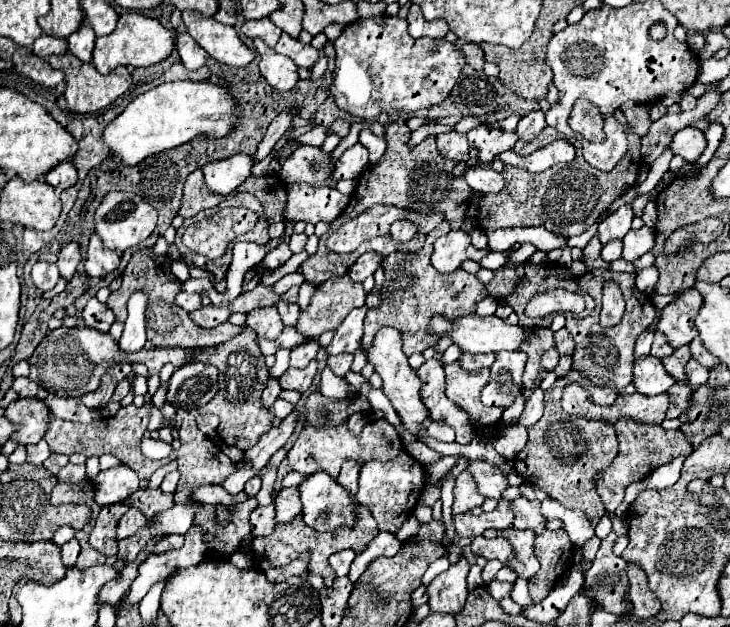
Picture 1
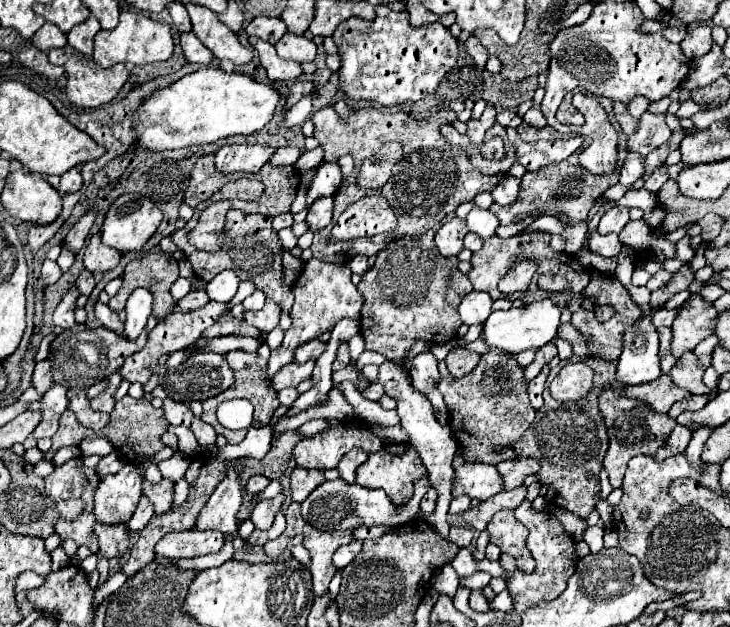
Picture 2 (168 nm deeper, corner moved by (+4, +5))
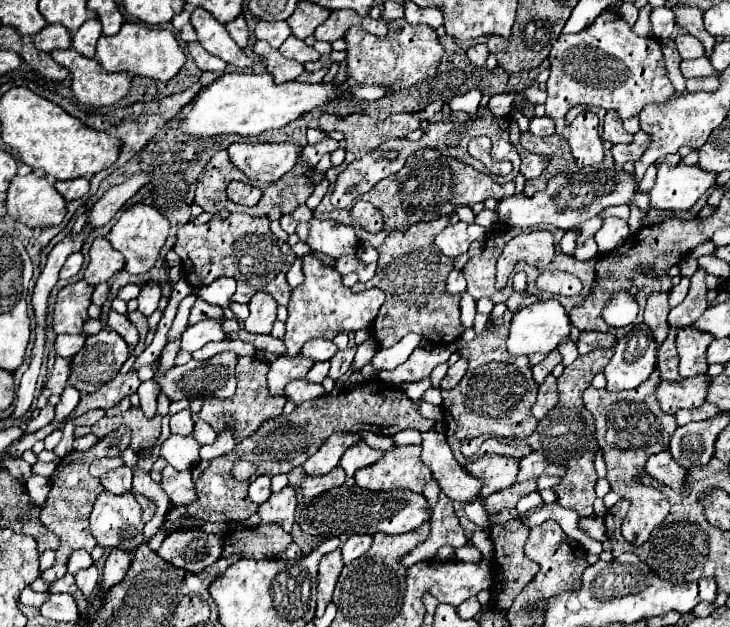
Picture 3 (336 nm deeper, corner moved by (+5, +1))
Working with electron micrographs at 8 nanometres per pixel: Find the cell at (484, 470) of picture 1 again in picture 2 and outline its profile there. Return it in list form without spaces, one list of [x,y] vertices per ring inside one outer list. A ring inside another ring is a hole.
[[[534,459],[502,461],[502,463],[496,465],[496,469],[504,479],[504,489],[516,489],[516,487],[522,485],[526,475],[538,471],[538,461],[534,461]]]

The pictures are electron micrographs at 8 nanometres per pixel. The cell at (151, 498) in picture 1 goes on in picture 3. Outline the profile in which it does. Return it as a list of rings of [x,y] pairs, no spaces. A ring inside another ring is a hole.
[[[171,465],[163,469],[163,481],[161,487],[169,495],[173,505],[189,505],[197,499],[197,491],[191,479],[191,471],[175,471]]]

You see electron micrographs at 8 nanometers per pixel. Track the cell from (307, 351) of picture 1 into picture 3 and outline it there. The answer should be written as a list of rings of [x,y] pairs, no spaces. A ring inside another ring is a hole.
[[[309,339],[301,353],[313,361],[327,361],[337,353],[337,345],[329,339]]]

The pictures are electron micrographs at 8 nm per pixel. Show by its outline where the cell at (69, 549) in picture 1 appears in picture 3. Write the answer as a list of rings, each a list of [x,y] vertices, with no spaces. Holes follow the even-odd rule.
[[[77,549],[77,551],[73,551],[73,555],[69,559],[69,573],[75,575],[79,569],[87,569],[91,565],[93,565],[91,555],[87,551],[83,551],[83,549]]]

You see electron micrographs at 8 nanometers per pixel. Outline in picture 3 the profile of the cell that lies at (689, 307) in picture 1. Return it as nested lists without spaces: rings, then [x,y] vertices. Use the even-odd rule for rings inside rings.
[[[683,327],[677,331],[677,353],[679,353],[679,375],[695,377],[707,373],[705,351],[713,337],[703,331],[693,331],[693,327]]]

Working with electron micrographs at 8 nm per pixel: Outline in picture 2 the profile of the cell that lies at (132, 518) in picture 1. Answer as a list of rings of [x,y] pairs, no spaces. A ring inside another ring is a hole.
[[[140,497],[140,503],[138,503],[134,515],[130,517],[130,521],[126,523],[126,529],[128,529],[130,533],[142,531],[152,517],[154,517],[154,509],[150,507],[150,501],[148,501],[146,497]]]

